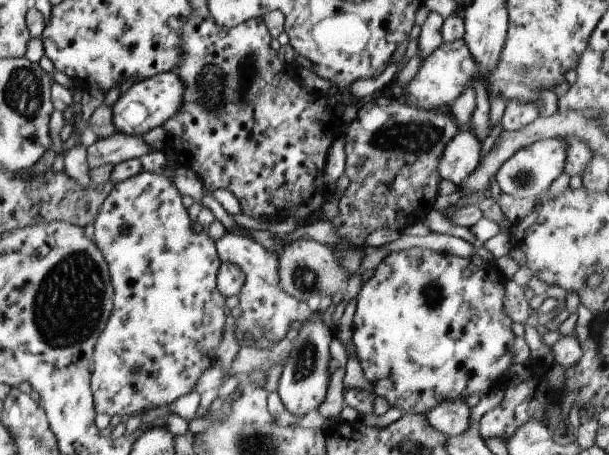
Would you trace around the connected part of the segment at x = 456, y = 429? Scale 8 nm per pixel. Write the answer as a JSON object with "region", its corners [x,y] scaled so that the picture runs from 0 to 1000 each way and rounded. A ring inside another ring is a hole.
{"region":[[[755,875],[726,884],[698,912],[703,932],[716,945],[729,949],[736,960],[755,958],[772,936],[773,897],[765,890],[760,875]]]}

